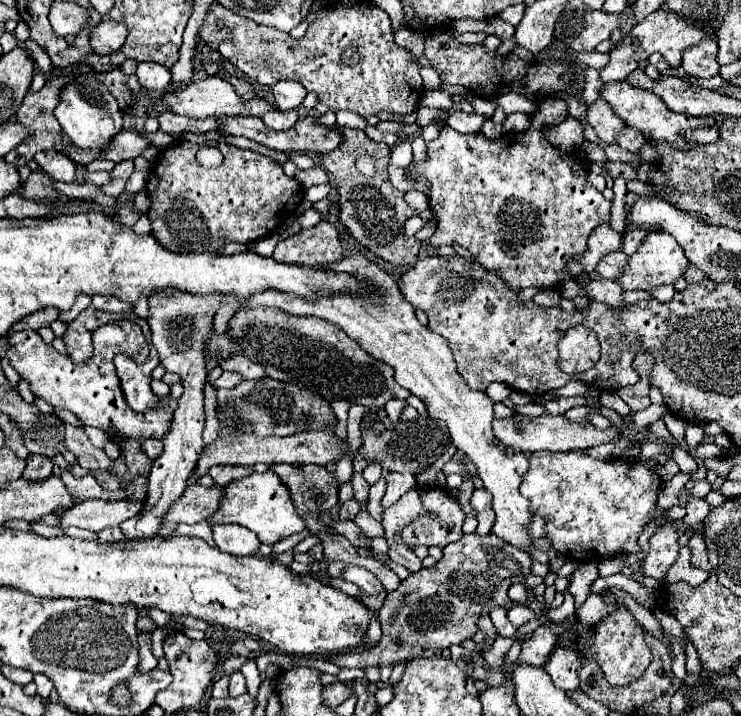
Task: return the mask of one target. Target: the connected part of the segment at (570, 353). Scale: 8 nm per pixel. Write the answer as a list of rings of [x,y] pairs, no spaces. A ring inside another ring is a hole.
[[[574,326],[558,342],[560,368],[568,374],[590,370],[600,358],[600,344],[596,334],[586,326]]]

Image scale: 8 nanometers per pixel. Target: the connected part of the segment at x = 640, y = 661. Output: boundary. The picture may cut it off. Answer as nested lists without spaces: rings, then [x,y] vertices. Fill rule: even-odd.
[[[626,606],[616,608],[616,612],[608,614],[602,622],[596,624],[592,646],[590,646],[590,654],[598,662],[604,678],[612,686],[628,686],[630,682],[642,678],[644,670],[652,662],[652,650],[644,640],[642,626]]]

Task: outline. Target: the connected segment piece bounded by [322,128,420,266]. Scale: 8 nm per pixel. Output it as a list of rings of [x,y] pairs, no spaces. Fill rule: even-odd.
[[[338,128],[346,138],[346,144],[330,154],[322,156],[324,168],[330,170],[334,182],[338,184],[338,200],[340,200],[340,222],[348,228],[348,232],[370,252],[384,258],[394,266],[404,266],[416,262],[420,240],[404,234],[406,218],[416,212],[404,202],[404,194],[396,190],[388,180],[388,164],[390,164],[390,148],[386,144],[376,144],[366,138],[365,132],[352,128]],[[358,156],[372,156],[376,164],[376,176],[364,176],[356,168]]]

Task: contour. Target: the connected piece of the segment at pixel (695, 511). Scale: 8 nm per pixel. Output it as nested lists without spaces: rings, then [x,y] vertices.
[[[690,500],[686,506],[686,516],[682,518],[684,532],[688,534],[696,524],[704,522],[704,518],[710,514],[710,506],[704,500]]]

